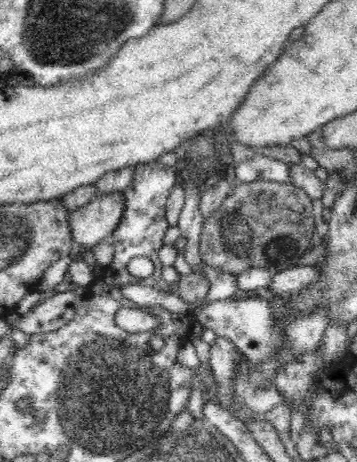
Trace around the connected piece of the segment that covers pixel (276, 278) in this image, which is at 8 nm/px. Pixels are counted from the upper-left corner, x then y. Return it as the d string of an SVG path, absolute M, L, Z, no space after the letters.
M299 265L273 274L273 282L269 289L274 294L273 298L286 303L296 293L306 290L318 278L316 265Z

